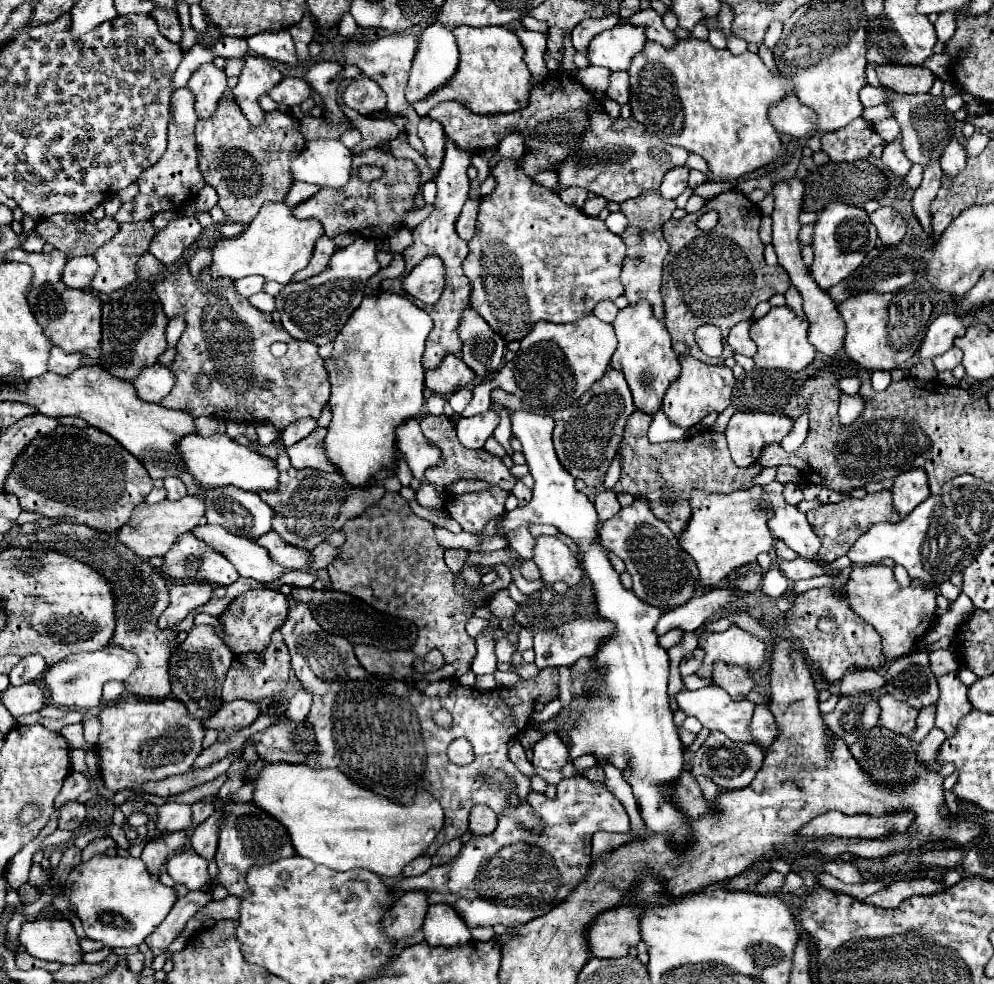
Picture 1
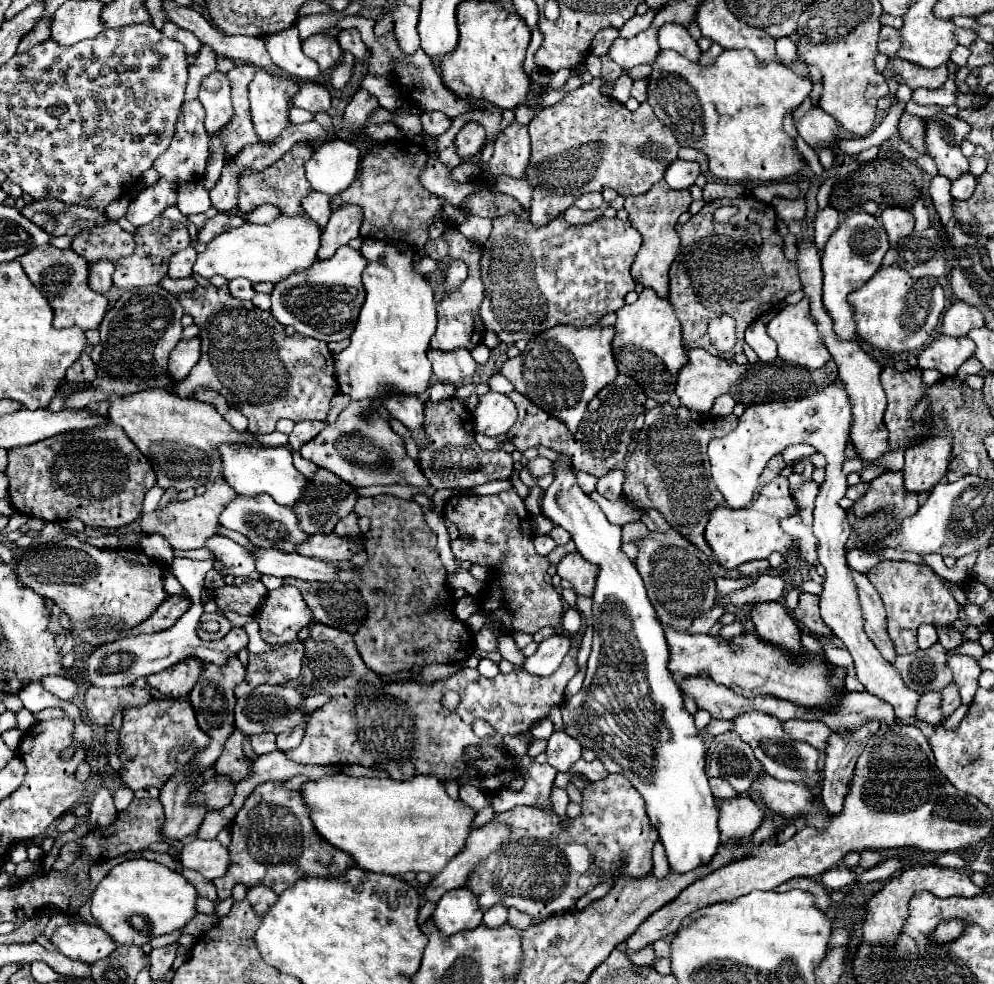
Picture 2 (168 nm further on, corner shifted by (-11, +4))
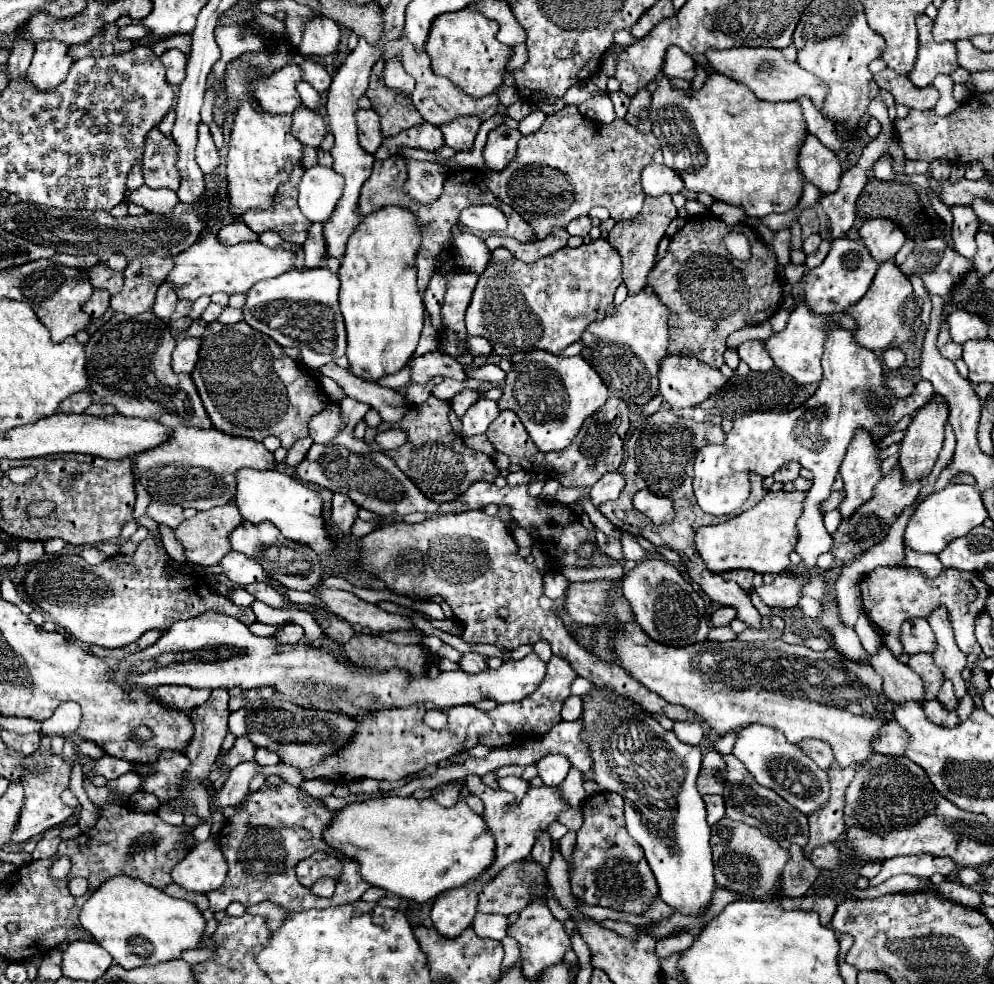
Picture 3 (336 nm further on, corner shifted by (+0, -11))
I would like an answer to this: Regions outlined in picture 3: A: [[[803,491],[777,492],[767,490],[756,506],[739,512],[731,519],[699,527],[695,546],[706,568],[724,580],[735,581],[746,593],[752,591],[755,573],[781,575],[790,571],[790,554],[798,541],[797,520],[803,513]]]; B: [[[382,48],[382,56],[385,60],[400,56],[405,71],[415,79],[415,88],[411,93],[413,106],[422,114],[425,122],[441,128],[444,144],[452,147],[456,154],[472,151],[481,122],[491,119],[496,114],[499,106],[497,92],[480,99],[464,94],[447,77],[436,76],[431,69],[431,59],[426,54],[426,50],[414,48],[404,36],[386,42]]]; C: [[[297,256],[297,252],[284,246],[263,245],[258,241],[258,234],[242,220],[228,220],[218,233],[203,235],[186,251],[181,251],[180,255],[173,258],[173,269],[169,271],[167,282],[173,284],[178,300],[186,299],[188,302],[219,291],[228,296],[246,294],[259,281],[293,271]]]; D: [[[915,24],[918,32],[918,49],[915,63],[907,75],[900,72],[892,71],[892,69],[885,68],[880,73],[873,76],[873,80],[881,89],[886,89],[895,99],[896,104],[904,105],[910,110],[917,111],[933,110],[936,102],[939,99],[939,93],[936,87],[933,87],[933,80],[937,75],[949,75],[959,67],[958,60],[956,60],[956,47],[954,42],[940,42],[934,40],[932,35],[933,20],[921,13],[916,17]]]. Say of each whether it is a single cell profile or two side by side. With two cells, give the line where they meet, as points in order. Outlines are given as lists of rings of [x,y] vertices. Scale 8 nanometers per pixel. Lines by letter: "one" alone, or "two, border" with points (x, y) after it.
A: two, border (754, 573), (749, 569), (735, 569), (720, 574)
B: two, border (481, 121), (475, 116), (460, 116), (446, 122), (441, 128)
C: two, border (215, 235), (224, 245), (248, 240), (257, 241)
D: two, border (907, 75), (918, 87), (932, 84)

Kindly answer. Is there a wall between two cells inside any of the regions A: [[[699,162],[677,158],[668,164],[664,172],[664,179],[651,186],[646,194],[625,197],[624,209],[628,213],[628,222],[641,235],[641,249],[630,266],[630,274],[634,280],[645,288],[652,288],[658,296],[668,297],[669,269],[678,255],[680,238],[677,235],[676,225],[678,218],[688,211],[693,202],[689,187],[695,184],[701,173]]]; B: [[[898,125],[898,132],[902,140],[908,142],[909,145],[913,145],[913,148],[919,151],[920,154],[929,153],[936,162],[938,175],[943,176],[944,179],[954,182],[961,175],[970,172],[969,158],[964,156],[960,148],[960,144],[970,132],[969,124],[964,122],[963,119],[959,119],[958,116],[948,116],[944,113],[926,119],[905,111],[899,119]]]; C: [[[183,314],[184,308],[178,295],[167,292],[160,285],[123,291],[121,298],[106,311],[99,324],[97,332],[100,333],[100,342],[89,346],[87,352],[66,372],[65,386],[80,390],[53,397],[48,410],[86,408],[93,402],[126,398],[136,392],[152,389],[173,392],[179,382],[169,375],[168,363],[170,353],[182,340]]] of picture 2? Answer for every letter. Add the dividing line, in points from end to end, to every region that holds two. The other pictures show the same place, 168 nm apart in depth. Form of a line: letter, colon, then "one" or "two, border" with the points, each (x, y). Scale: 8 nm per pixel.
A: two, border (664, 179), (674, 189), (687, 189)
B: two, border (928, 119), (925, 126), (925, 146), (928, 152)
C: two, border (87, 352), (95, 368), (95, 378), (88, 385), (80, 389)

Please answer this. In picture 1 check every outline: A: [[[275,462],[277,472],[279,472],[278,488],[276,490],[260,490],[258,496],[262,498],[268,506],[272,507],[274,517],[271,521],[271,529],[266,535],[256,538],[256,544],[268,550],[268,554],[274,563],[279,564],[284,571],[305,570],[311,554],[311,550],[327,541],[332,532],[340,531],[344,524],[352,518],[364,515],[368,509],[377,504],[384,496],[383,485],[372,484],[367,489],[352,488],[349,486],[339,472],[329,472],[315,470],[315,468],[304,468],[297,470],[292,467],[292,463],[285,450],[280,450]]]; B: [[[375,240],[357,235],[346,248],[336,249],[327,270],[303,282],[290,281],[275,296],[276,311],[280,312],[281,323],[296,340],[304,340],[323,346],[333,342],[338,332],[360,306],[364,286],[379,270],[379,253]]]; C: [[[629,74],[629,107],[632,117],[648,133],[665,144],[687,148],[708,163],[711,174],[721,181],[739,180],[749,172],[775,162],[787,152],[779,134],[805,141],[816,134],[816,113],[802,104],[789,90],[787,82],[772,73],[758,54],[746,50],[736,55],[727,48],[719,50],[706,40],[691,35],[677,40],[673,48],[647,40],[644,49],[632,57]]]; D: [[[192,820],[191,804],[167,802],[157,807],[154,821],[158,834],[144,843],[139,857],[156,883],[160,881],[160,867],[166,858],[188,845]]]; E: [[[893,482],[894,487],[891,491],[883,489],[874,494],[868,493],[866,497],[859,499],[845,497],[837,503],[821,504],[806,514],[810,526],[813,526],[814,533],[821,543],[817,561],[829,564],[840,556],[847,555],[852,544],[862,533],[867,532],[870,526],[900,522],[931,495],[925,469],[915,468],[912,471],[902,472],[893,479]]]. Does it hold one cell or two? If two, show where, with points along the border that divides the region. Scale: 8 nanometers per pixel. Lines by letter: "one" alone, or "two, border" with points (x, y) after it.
A: two, border (270, 529), (275, 531), (287, 543), (310, 551)
B: one
C: two, border (789, 92), (767, 111), (769, 122), (779, 133)
D: two, border (188, 832), (181, 830), (158, 834)
E: two, border (891, 490), (893, 507), (902, 518)

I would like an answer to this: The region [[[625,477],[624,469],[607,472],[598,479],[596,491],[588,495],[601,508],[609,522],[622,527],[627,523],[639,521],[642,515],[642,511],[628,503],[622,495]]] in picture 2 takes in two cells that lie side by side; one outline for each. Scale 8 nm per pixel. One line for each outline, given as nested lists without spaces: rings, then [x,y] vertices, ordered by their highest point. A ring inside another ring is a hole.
[[[616,469],[607,472],[605,476],[599,478],[596,484],[596,491],[599,495],[607,498],[608,501],[615,501],[622,498],[622,487],[626,473],[624,469]]]
[[[592,491],[589,495],[591,500],[604,512],[604,516],[612,524],[624,526],[627,523],[639,521],[641,519],[642,511],[635,508],[633,504],[628,503],[627,499],[619,498],[619,500],[608,501],[604,496],[599,495],[599,492]]]

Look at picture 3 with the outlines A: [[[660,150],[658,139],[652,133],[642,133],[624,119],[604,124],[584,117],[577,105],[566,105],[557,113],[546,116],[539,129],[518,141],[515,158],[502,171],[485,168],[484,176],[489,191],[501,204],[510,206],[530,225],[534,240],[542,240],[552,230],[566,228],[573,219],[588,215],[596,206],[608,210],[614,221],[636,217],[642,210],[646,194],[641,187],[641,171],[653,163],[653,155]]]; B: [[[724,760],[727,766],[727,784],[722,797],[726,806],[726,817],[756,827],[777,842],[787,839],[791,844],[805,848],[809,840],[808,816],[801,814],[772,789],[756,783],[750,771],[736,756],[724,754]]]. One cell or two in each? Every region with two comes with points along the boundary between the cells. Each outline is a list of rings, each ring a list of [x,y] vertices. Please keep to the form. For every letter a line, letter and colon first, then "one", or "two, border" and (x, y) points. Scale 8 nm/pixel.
A: one
B: one

